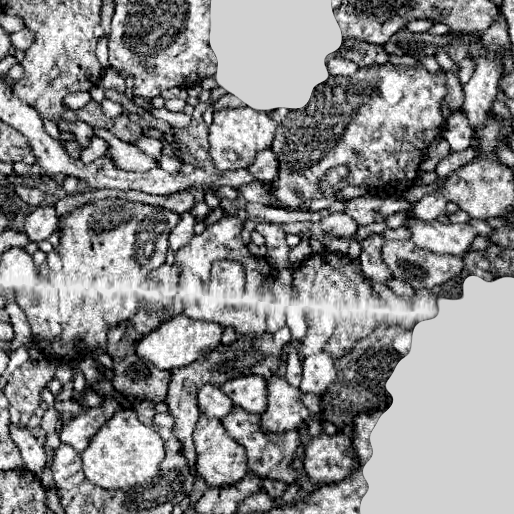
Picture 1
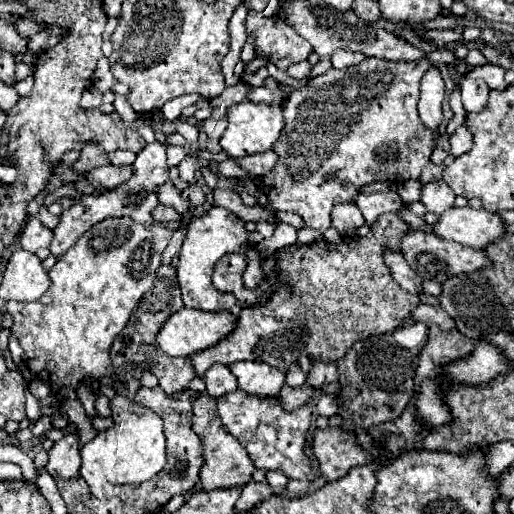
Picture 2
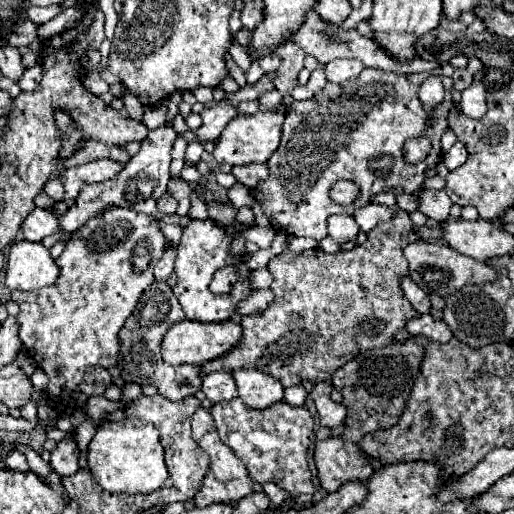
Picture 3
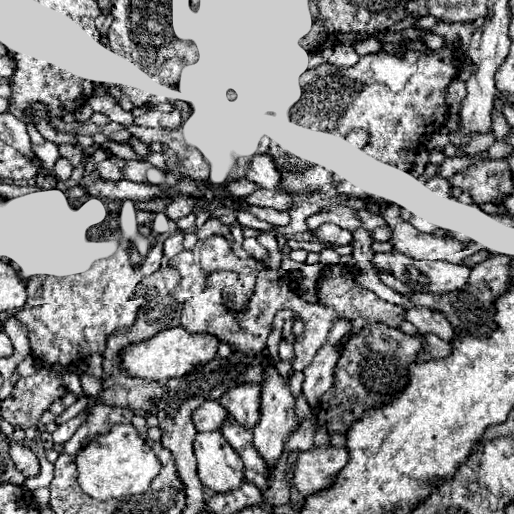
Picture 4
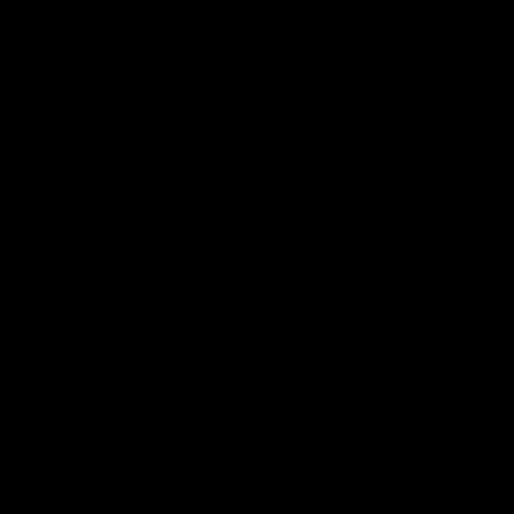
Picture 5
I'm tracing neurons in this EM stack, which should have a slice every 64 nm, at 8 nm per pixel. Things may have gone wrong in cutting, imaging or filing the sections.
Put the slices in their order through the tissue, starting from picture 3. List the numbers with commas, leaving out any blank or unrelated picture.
3, 2, 1, 4

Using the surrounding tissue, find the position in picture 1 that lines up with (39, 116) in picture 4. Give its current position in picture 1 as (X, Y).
(50, 98)

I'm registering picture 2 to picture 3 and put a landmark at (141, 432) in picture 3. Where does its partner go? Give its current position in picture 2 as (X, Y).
(144, 422)

